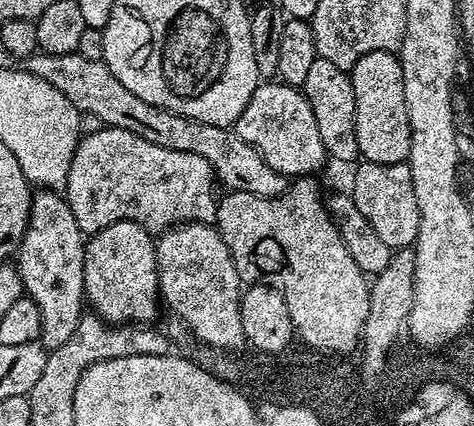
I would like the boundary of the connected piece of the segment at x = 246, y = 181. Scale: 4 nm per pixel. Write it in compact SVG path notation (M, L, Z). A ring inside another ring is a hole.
M30 55L21 63L22 70L33 77L41 77L53 89L57 89L75 106L75 110L84 116L92 115L100 119L100 124L129 129L129 133L137 133L137 137L145 137L145 141L153 141L153 145L161 145L165 149L177 149L181 153L197 153L197 157L205 157L209 161L214 178L227 186L228 192L240 191L257 197L272 199L282 195L289 186L288 176L277 173L249 141L242 139L231 127L205 125L205 121L197 121L185 117L181 113L173 113L169 109L161 109L157 105L149 105L149 101L141 101L137 93L129 93L117 77L108 69L102 59L89 61L89 57L73 55Z

